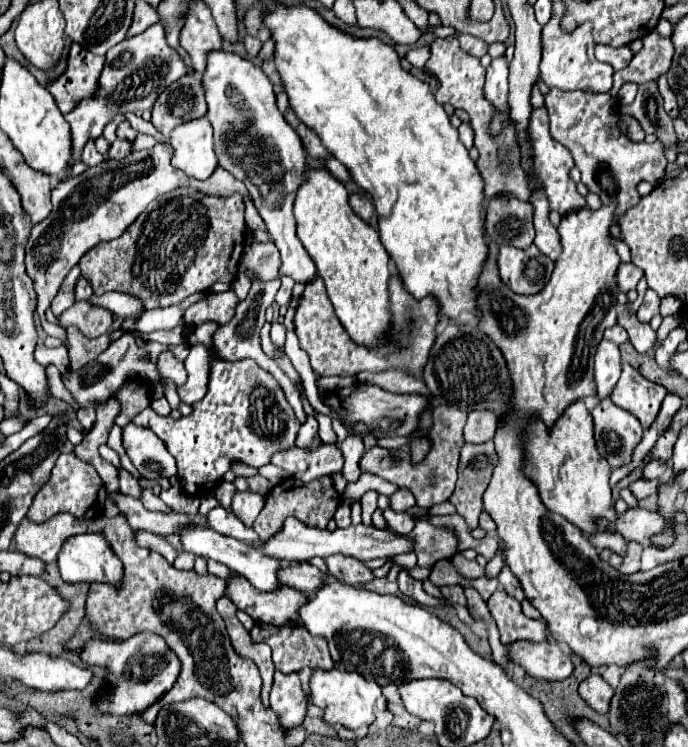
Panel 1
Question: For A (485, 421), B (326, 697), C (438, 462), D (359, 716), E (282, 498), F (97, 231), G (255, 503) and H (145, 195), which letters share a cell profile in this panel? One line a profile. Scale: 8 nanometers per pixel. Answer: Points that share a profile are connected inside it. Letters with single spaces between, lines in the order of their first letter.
A
B D
C
E
F H
G

